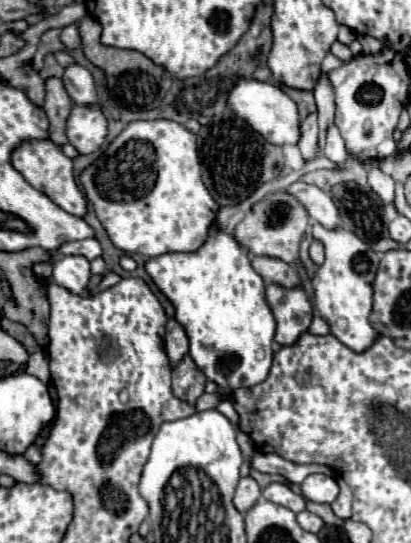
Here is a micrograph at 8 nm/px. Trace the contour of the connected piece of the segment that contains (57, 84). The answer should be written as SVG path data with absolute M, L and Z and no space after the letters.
M58 78L46 80L44 112L46 112L48 120L50 120L50 140L56 142L58 146L68 144L66 120L68 120L68 116L72 112L72 100L66 94L66 88L64 88L62 80L58 80Z

